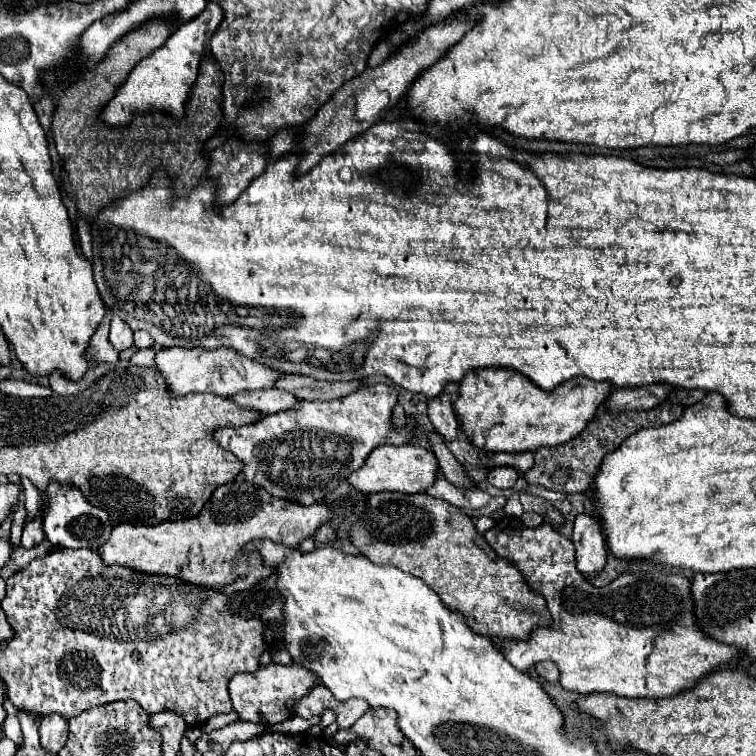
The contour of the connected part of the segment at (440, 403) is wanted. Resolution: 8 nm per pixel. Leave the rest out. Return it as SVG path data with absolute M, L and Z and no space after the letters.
M440 394L438 398L428 402L428 418L434 430L448 442L458 438L458 422L452 410L452 402L448 394Z

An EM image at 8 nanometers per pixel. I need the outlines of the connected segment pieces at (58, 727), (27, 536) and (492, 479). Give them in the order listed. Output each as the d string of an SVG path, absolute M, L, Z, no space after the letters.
M50 714L42 718L42 726L40 726L40 742L42 748L50 754L56 754L68 738L68 726L66 720L58 714Z
M34 518L34 520L26 520L26 528L22 532L22 546L24 548L34 548L44 540L44 532L42 532L42 520Z
M500 466L500 468L492 468L488 472L488 482L500 490L508 490L508 488L514 488L516 482L518 482L520 474L518 470L510 468L510 466Z

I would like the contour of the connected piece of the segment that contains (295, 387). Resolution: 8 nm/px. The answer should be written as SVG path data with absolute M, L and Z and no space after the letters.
M296 374L282 376L278 382L274 382L274 388L290 390L290 394L298 394L302 400L334 400L358 390L358 386L358 382L326 382Z

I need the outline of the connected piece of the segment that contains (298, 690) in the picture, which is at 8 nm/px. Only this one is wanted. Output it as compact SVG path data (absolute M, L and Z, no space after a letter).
M270 664L264 668L258 668L250 674L236 674L228 682L228 692L234 704L234 710L238 712L238 720L244 722L266 722L266 724L278 724L292 716L292 706L318 682L318 678L302 668L302 666L280 666Z

